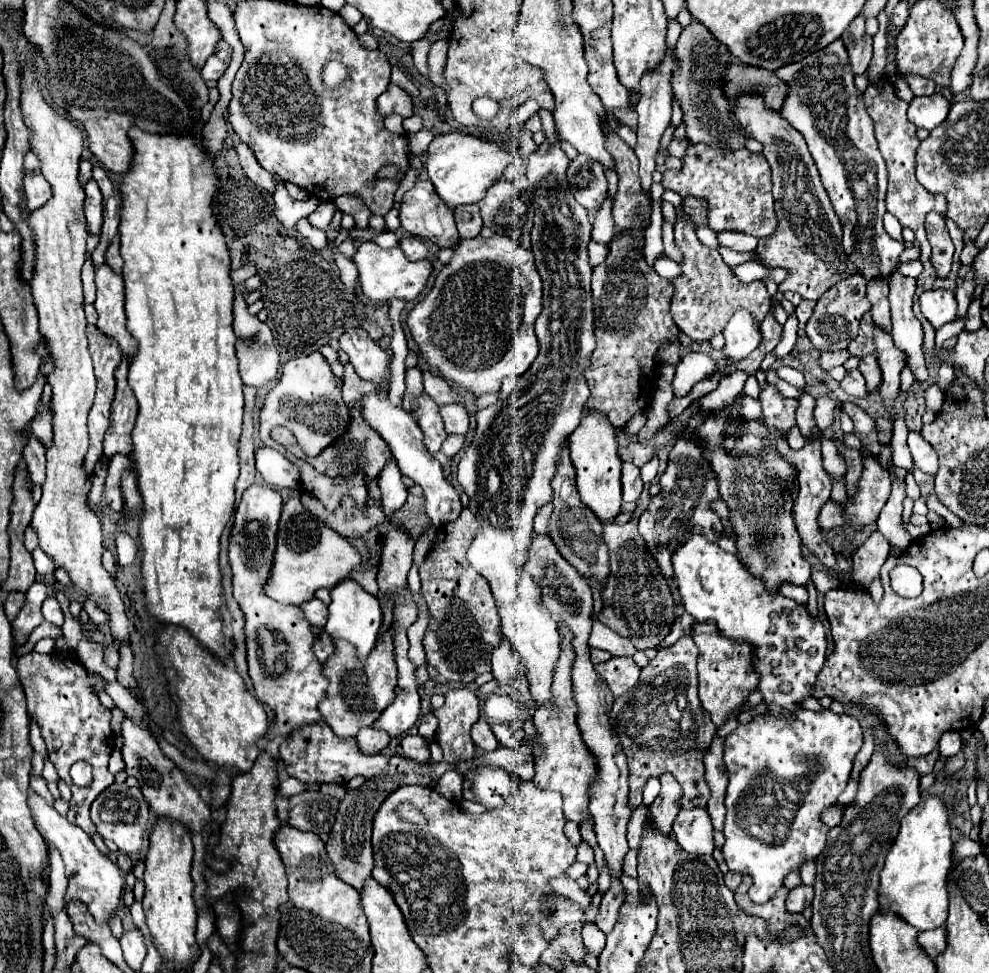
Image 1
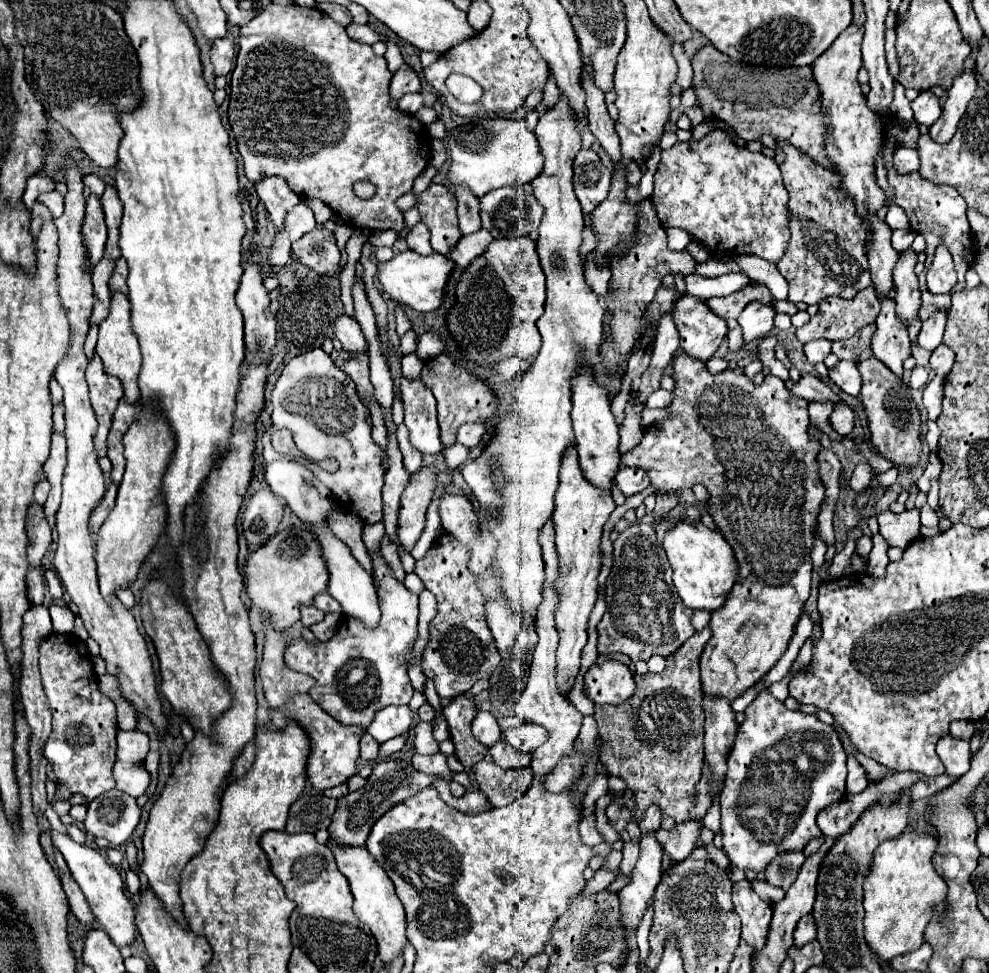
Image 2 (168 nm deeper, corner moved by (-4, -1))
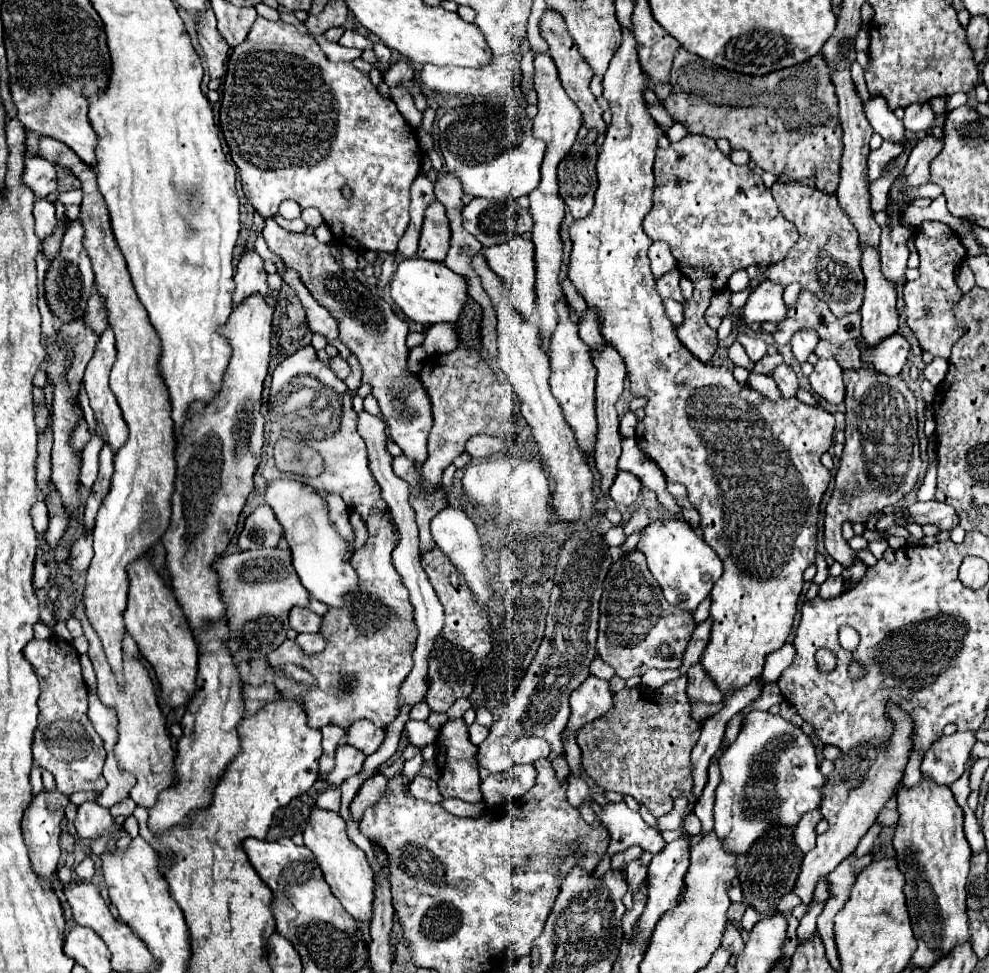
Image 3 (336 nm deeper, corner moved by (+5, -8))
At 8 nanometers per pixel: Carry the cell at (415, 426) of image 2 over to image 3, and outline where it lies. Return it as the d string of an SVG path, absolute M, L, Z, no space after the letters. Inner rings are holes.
M267 217L263 237L269 249L279 255L289 269L299 273L299 279L305 283L315 301L337 319L339 339L351 349L351 353L357 355L363 369L363 381L373 387L379 409L387 419L391 439L401 447L405 457L415 463L423 463L427 459L427 435L433 425L433 415L419 377L407 371L407 323L393 313L387 301L379 299L371 293L371 289L359 283L353 273L341 269L331 255L331 247L319 243L315 235L291 233L283 229L275 217Z

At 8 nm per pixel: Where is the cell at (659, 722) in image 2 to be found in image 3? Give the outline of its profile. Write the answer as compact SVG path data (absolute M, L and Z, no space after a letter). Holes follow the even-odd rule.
M711 619L695 627L687 651L683 655L681 677L665 683L659 691L623 689L615 693L615 707L607 715L585 723L577 731L577 745L583 751L583 767L587 775L605 791L617 791L635 797L649 809L653 817L673 811L671 791L691 791L691 763L689 755L699 739L699 723L691 717L691 703L687 699L687 669L695 665L709 643Z

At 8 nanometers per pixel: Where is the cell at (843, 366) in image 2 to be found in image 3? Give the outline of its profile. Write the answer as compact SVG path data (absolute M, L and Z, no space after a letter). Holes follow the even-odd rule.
M819 359L809 381L811 387L829 403L843 403L845 399L843 369L839 367L839 363L835 363L835 359Z

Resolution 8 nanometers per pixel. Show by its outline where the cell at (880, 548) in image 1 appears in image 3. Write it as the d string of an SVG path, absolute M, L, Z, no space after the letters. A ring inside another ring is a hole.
M939 501L916 502L909 507L909 519L923 526L937 525L939 529L951 531L959 525L959 515L953 507L939 503Z

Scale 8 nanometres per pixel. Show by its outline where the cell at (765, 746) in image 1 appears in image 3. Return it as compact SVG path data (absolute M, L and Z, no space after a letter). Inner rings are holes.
M749 711L741 723L739 737L729 745L729 749L719 757L721 781L715 791L715 833L723 841L723 847L729 853L735 853L739 859L763 837L767 827L795 827L807 811L819 809L823 801L821 789L827 779L819 771L819 761L815 755L815 745L803 729L785 721L779 713L769 711Z

